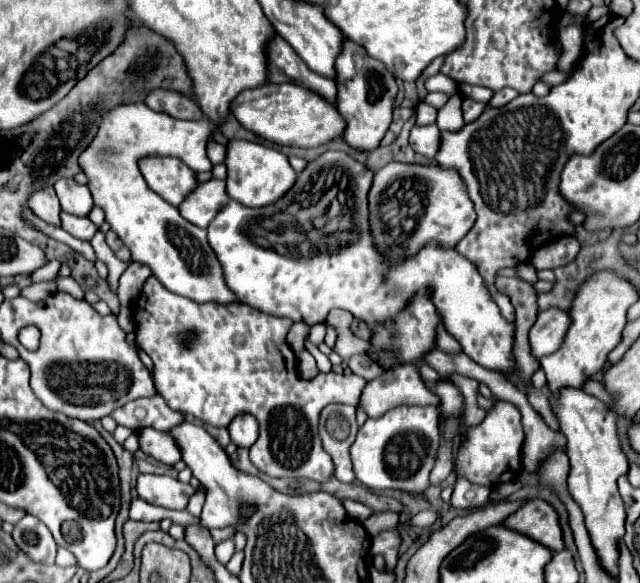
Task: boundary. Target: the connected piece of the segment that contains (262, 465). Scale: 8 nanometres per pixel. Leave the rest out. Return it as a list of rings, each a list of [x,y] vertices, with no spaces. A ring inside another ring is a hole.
[[[149,277],[141,297],[139,309],[133,313],[137,323],[137,343],[153,361],[153,381],[155,389],[165,397],[167,405],[175,411],[189,413],[203,423],[213,427],[227,427],[239,413],[249,413],[259,421],[259,439],[255,443],[253,465],[269,475],[283,479],[311,479],[327,481],[333,475],[333,461],[321,447],[319,437],[319,413],[329,403],[359,405],[363,387],[367,381],[359,375],[337,375],[321,373],[319,379],[303,381],[297,375],[297,359],[289,349],[285,335],[293,321],[287,317],[275,317],[249,305],[217,305],[217,303],[195,303],[187,297],[173,295],[159,285],[157,277]]]

